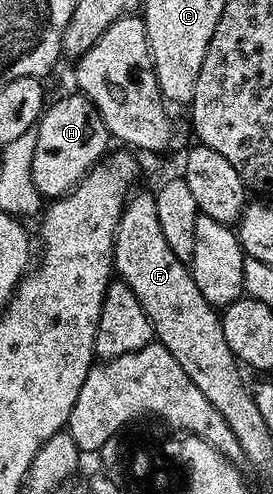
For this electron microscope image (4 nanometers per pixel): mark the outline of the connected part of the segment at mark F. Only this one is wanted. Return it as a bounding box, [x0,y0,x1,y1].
[113,194,204,361]

